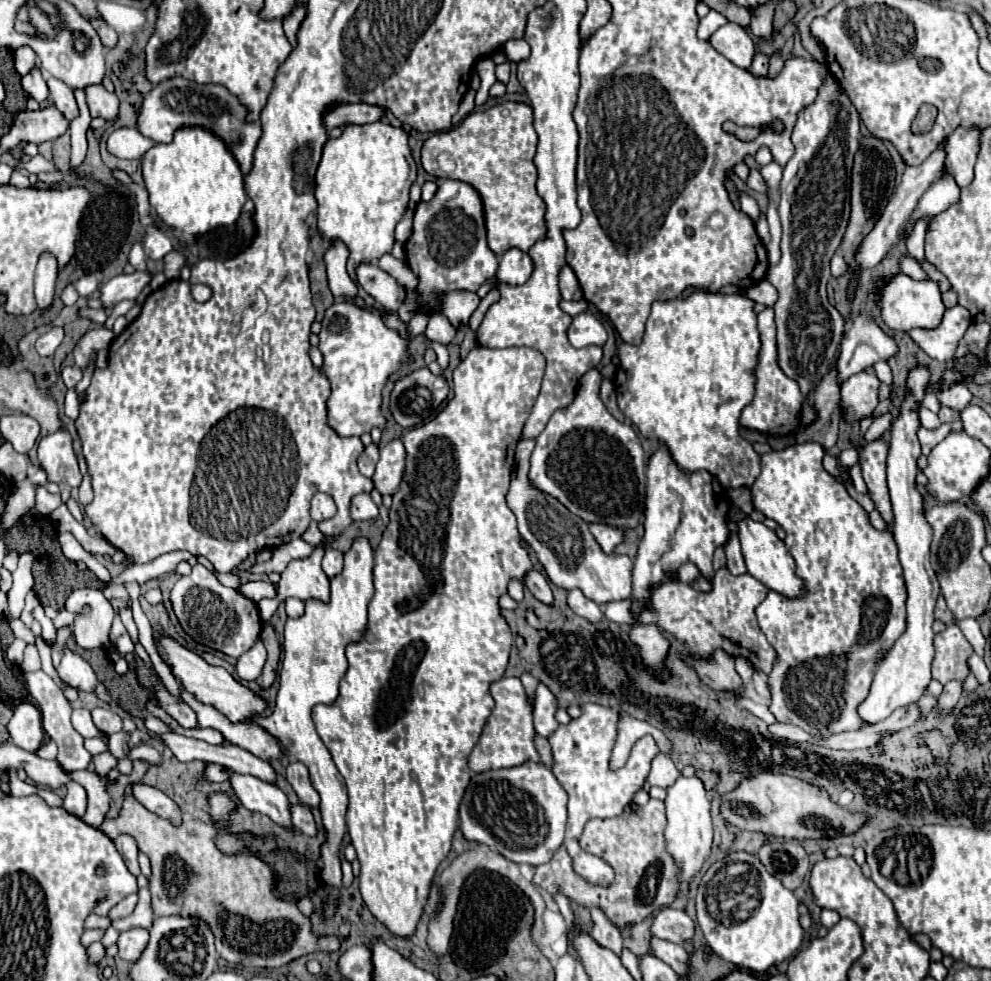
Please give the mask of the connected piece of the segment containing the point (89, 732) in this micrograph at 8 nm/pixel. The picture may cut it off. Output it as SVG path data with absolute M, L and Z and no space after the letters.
M74 709L74 713L72 713L72 725L74 725L74 729L76 729L82 737L98 737L98 739L102 739L104 743L108 741L108 739L106 739L106 733L100 731L100 729L94 725L88 709Z

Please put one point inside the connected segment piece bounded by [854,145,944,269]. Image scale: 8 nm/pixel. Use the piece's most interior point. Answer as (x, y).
(916, 180)

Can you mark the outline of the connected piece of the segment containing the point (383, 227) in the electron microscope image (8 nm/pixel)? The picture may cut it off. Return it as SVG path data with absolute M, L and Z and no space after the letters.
M386 121L344 127L338 139L326 141L322 161L316 171L317 228L326 241L340 239L348 245L350 249L348 273L358 287L358 295L370 306L374 305L374 299L362 291L362 286L356 279L356 265L376 261L384 253L390 253L394 247L394 227L406 213L408 193L416 179L416 163L408 145L408 137L410 135L404 127L394 127Z

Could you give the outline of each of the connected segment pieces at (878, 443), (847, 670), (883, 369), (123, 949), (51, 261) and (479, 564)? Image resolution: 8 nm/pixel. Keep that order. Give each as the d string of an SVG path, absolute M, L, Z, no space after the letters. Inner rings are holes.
M880 437L874 443L860 449L858 461L862 465L862 475L868 485L868 495L874 501L876 509L880 511L882 519L886 521L888 529L892 529L894 513L890 511L892 503L886 485L886 453L888 453L888 443L884 437Z
M802 443L802 445L792 445L786 447L782 451L770 451L762 455L762 471L758 475L758 479L752 485L752 503L756 509L760 509L766 517L774 519L784 531L786 531L786 549L790 551L792 557L796 557L796 571L798 577L802 579L804 587L806 587L806 595L798 597L798 599L786 599L786 597L770 597L770 591L766 595L766 599L756 607L756 617L758 617L758 625L762 629L762 633L766 635L768 643L774 647L776 655L778 655L778 663L774 663L774 671L770 671L768 675L768 687L772 693L770 699L770 713L776 717L776 721L780 723L790 723L790 725L798 725L800 729L804 729L806 733L814 735L814 737L830 737L836 733L844 733L844 731L860 731L864 727L870 727L870 723L862 723L862 719L858 719L858 711L856 707L862 703L862 699L866 699L866 695L870 693L870 683L872 683L872 675L874 675L874 667L876 661L882 659L884 651L888 651L894 641L904 633L906 629L906 585L904 585L904 575L902 575L902 565L898 561L898 547L894 543L894 537L890 531L876 531L870 521L868 521L868 513L848 495L846 487L840 485L824 467L822 467L822 457L824 457L824 449L818 443Z
M880 361L874 365L875 373L882 383L886 383L889 387L893 383L893 375L891 368L885 361Z
M128 929L122 931L118 937L118 957L124 961L136 961L148 943L148 931L146 929Z
M42 253L36 269L36 283L34 283L34 295L40 309L52 303L56 275L58 275L58 261L50 253Z
M476 345L466 359L460 361L460 365L454 369L454 397L448 401L448 405L428 423L410 429L404 433L402 443L406 449L406 467L404 477L398 487L398 491L392 495L392 507L390 507L390 523L386 525L382 533L382 541L374 551L374 597L368 607L368 625L358 643L348 643L346 647L346 659L348 659L348 671L344 679L340 681L340 693L338 699L330 705L316 705L312 711L312 719L316 723L316 731L328 751L332 753L334 765L340 771L340 775L346 781L348 789L348 835L350 841L358 853L360 861L360 891L366 907L370 913L386 925L386 929L392 935L398 937L412 937L416 933L416 925L422 917L424 905L428 901L434 875L442 859L450 851L452 835L458 827L458 805L464 795L464 789L470 783L470 769L466 765L470 751L478 743L478 737L490 717L490 711L494 707L494 699L488 691L492 681L498 681L506 667L508 667L508 655L512 649L512 631L506 623L506 619L500 613L498 599L506 595L506 587L510 579L524 579L524 575L532 569L532 555L522 547L520 533L516 529L516 517L506 505L506 491L510 485L510 475L514 467L514 449L518 441L522 439L522 427L526 423L526 415L530 415L538 391L542 387L542 375L546 369L546 361L542 359L542 353L530 347L508 347L508 349L488 349L482 345ZM398 739L406 739L416 745L394 745Z

